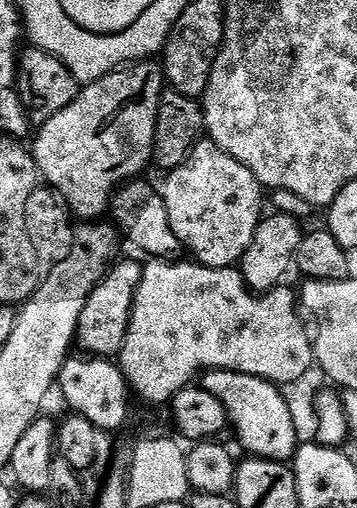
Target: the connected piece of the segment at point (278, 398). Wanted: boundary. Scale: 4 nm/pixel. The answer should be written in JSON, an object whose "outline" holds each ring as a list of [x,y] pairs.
{"outline":[[[217,368],[203,373],[202,387],[214,394],[228,415],[231,431],[236,431],[240,444],[249,457],[261,456],[263,460],[291,461],[298,447],[296,440],[296,420],[292,408],[281,389],[269,380],[250,374],[231,372]]]}

